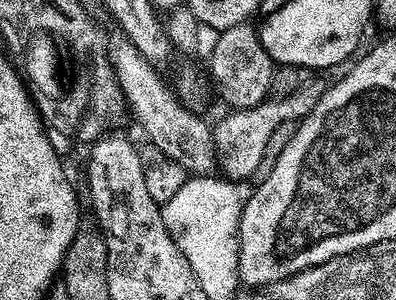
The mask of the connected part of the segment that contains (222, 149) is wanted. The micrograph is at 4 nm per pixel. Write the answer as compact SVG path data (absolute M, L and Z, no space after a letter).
M316 75L288 97L267 99L258 106L231 110L228 113L230 115L220 124L216 123L213 130L219 170L234 181L251 180L254 169L258 169L258 161L262 161L262 153L266 153L266 141L270 141L270 133L274 133L274 129L278 129L278 125L282 125L284 121L298 121L308 116L315 105L318 105L327 88L328 81Z

